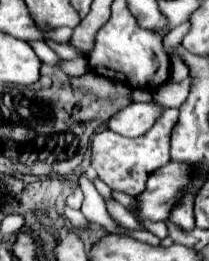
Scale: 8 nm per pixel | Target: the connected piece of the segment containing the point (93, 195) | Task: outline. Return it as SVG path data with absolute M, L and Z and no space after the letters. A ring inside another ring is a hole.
M86 174L80 176L80 188L82 188L82 192L84 192L82 214L84 214L86 218L90 218L90 222L104 226L108 232L114 232L114 228L110 228L110 216L108 216L108 212L106 212L106 204L104 204L104 200L102 200L102 196L96 192L92 180L90 180Z

